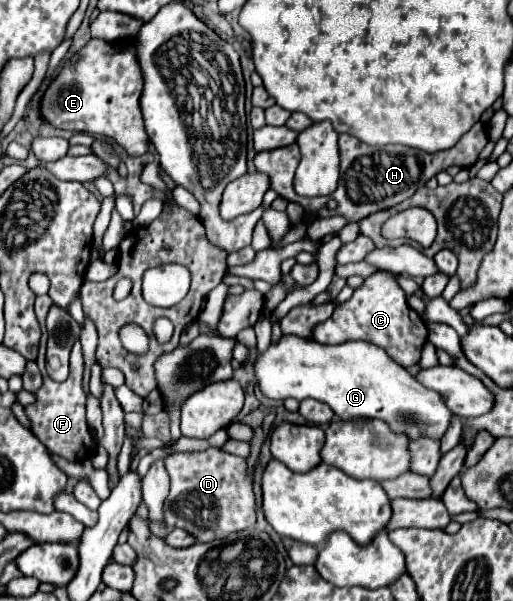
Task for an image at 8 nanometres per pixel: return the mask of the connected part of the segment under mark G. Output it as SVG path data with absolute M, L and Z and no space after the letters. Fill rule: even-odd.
M284 334L264 352L258 352L252 366L256 384L266 398L316 398L330 404L342 420L378 418L388 422L394 432L406 432L412 440L420 436L442 438L452 416L438 392L422 386L404 366L396 364L372 342L352 340L328 346L312 338Z

